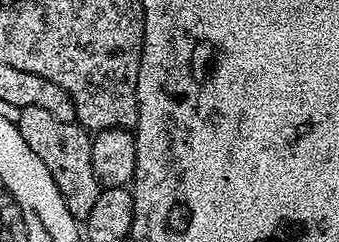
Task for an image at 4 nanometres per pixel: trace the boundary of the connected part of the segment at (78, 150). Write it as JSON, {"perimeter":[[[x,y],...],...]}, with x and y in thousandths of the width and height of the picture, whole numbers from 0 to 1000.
{"perimeter":[[[109,442],[56,446],[53,521],[77,599],[100,616],[100,636],[124,661],[124,682],[147,698],[147,731],[159,731],[159,764],[171,764],[171,798],[183,798],[183,831],[195,831],[195,864],[230,913],[265,897],[265,864],[277,864],[277,831],[289,831],[301,785],[295,752],[277,731],[271,678],[271,558],[251,541],[233,508],[171,500],[139,450]]]}

